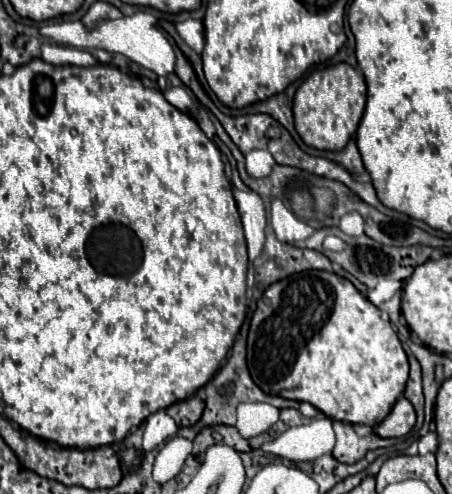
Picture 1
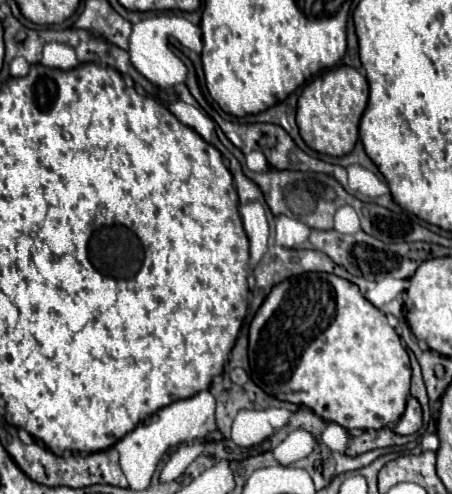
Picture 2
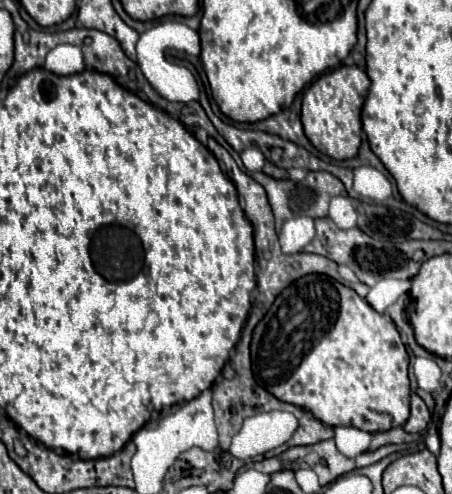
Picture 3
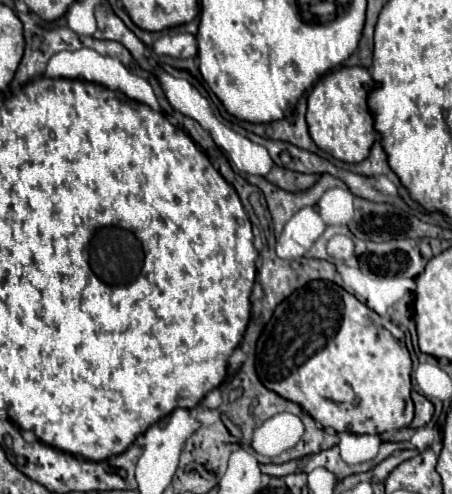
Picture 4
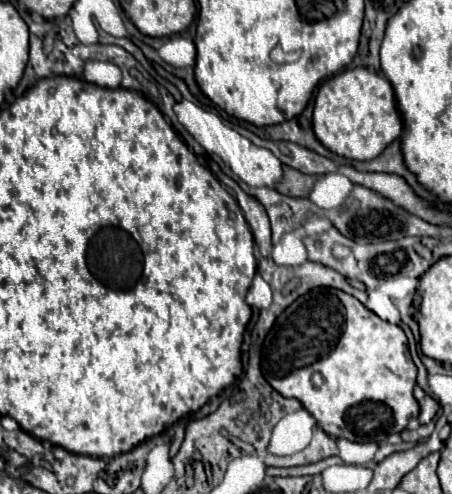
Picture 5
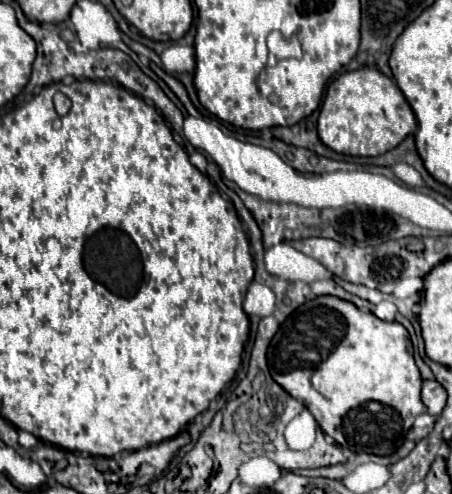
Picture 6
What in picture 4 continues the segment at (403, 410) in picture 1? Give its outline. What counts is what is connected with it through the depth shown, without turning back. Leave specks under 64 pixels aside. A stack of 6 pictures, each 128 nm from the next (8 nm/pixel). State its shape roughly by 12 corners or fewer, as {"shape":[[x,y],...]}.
{"shape":[[412,392],[416,414],[410,428],[430,422],[434,406],[428,398]]}

